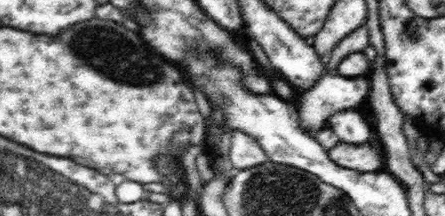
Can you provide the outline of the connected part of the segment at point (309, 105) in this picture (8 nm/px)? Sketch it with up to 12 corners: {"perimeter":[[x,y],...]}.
{"perimeter":[[327,73],[296,101],[315,135],[332,113],[366,108],[369,77]]}

